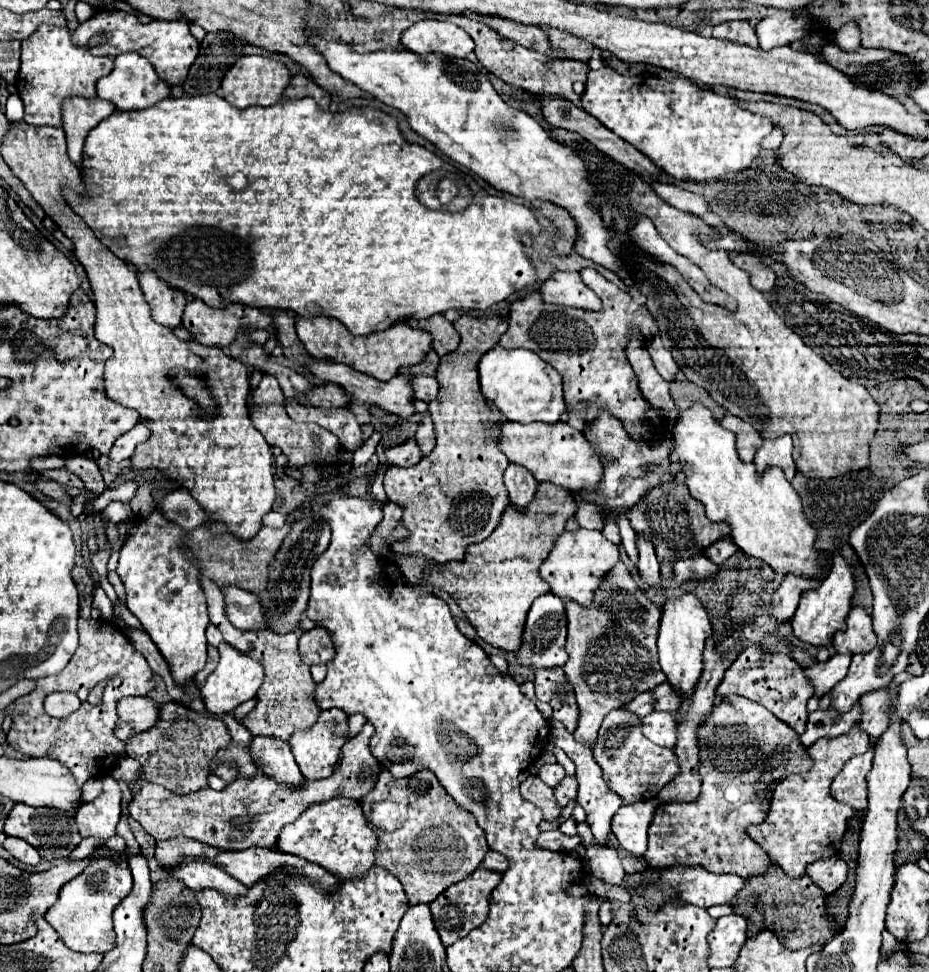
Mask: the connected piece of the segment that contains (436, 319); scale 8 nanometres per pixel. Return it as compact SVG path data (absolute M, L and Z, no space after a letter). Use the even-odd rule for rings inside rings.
M433 314L425 320L407 318L405 320L411 328L421 328L433 336L433 350L443 356L447 352L453 352L459 346L459 334L453 328L453 324L443 314Z

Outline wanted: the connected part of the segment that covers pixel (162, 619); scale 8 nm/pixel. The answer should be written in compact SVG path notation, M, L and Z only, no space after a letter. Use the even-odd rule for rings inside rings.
M153 510L151 516L155 518L133 522L131 534L119 554L117 574L125 584L127 608L139 618L145 632L167 658L173 680L185 684L193 680L195 672L207 662L205 630L209 626L209 616L201 588L201 568L187 548L187 532L161 510Z

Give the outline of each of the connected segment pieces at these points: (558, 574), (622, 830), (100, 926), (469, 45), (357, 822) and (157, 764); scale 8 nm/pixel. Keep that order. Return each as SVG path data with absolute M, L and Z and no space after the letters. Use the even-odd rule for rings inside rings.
M577 528L573 532L565 530L563 534L559 534L559 540L555 540L555 548L551 548L549 556L541 564L539 574L551 586L551 592L555 596L589 606L593 592L601 586L601 578L617 564L617 560L619 560L617 544L605 540L605 536L599 530L585 528Z
M645 800L621 806L613 816L613 834L617 834L619 846L631 856L641 856L647 852L647 826L651 824L653 812L659 800Z
M99 858L87 866L77 878L69 880L61 890L57 902L47 910L45 920L65 940L65 946L77 952L109 952L115 946L115 932L111 914L115 906L127 898L133 888L129 866L115 864L109 858Z
M437 20L415 22L413 28L407 28L407 32L403 32L401 44L417 54L439 52L441 56L451 58L465 58L475 46L463 28Z
M333 798L307 808L295 822L283 826L277 838L277 850L315 862L337 874L337 878L363 876L375 864L377 844L379 838L375 836L373 828L369 828L361 804L347 798Z
M169 702L161 704L159 722L155 724L155 728L131 736L125 750L127 756L135 758L143 766L145 778L149 782L161 784L175 794L189 794L207 788L207 776L211 774L209 762L217 754L217 750L227 746L229 742L229 730L221 720L191 714L191 710L187 710L185 706Z

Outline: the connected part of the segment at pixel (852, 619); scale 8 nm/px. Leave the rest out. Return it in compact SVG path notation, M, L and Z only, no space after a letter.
M853 606L847 616L847 628L835 634L833 646L837 652L869 652L875 646L875 632L871 626L871 616L863 606Z

